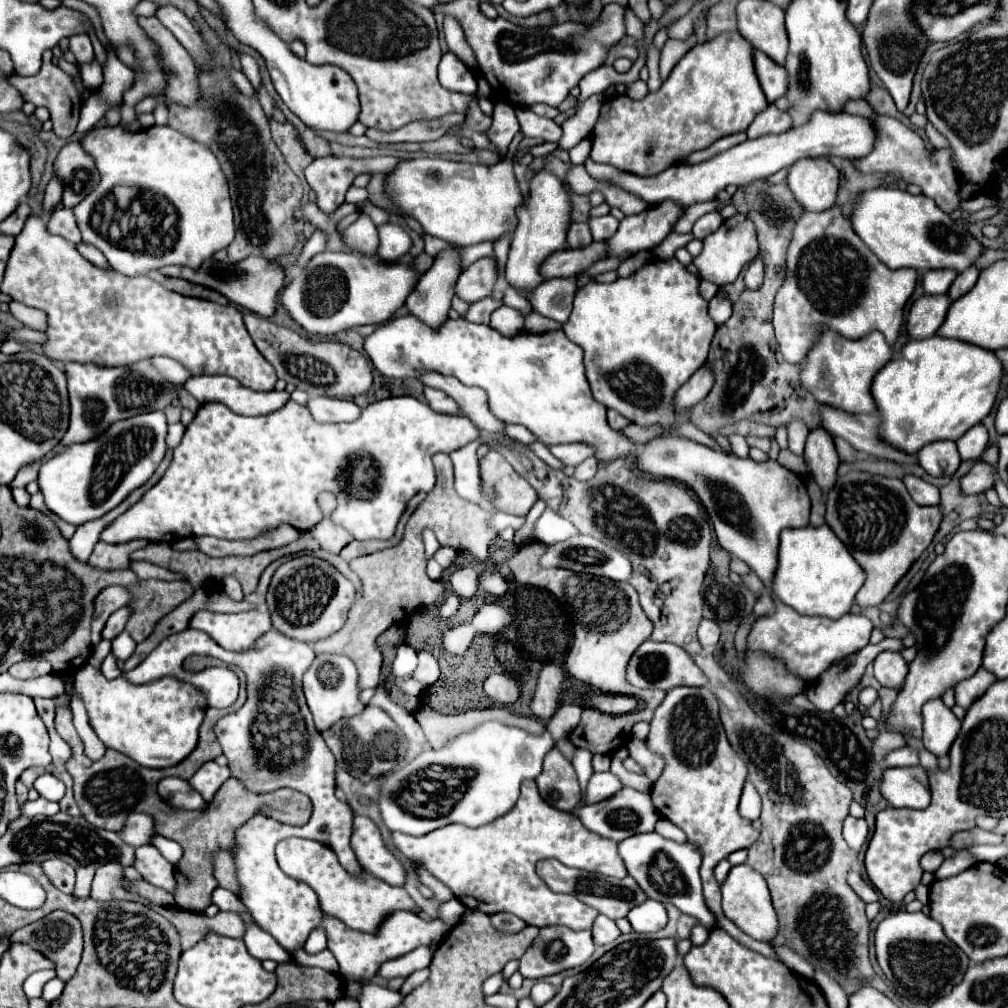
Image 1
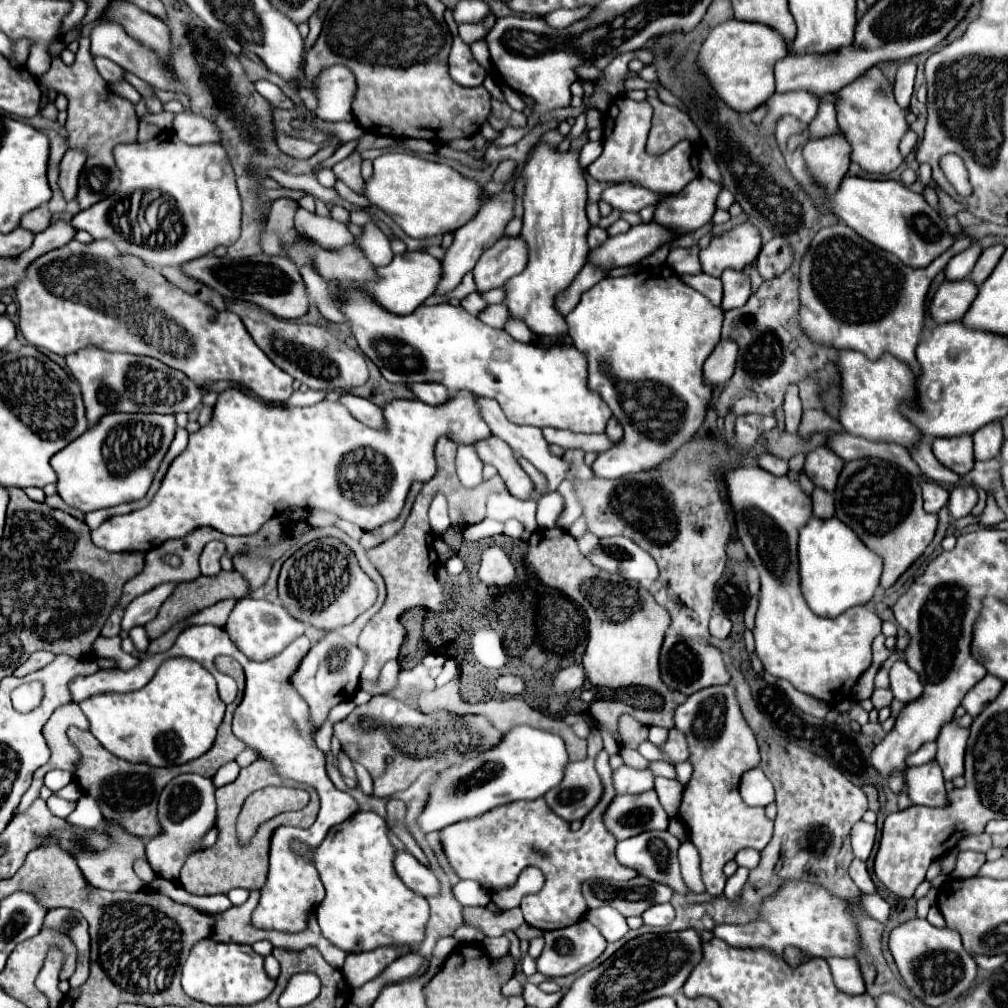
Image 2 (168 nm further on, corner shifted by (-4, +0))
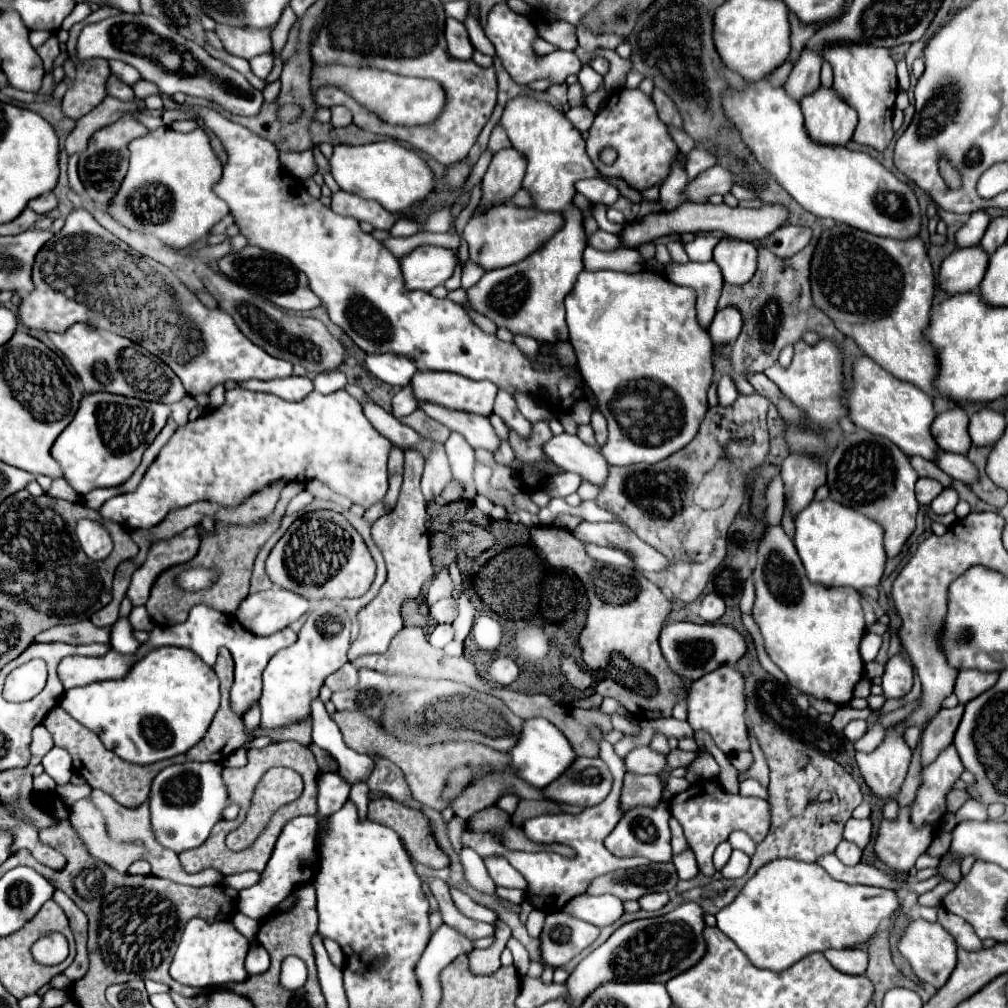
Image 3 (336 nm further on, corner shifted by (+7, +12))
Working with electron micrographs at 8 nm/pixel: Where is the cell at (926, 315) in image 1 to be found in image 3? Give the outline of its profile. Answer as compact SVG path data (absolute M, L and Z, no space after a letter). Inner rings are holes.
M964 247L948 255L940 267L938 283L950 295L976 291L984 279L990 255L980 247Z

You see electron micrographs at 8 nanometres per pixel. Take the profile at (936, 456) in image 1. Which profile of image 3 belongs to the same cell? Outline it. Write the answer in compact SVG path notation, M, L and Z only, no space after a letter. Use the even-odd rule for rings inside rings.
M958 405L948 407L934 419L932 433L944 451L966 455L972 443L968 435L968 411Z

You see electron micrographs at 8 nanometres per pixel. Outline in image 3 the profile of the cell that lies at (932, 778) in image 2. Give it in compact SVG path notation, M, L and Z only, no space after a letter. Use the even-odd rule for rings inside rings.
M956 705L954 709L940 709L936 717L928 723L922 735L922 765L932 763L942 749L952 745L962 713L964 705Z

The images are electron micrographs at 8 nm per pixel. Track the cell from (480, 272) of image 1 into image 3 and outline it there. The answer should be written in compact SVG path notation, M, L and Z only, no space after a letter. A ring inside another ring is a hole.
M502 203L488 209L480 217L472 217L464 227L464 241L470 249L470 259L480 263L486 271L508 267L524 261L534 251L542 249L544 243L564 225L562 213L546 213L538 209L524 209L512 203Z

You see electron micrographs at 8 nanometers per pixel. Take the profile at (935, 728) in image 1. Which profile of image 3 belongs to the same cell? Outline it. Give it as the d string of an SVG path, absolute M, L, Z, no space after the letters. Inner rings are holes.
M950 745L946 747L932 765L926 765L922 771L922 785L910 809L910 821L914 827L926 823L938 823L946 809L946 795L952 791L954 783L964 773L964 765Z

